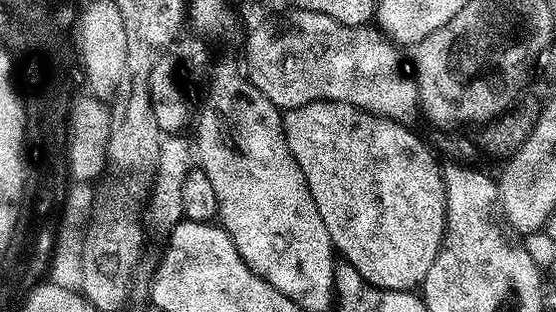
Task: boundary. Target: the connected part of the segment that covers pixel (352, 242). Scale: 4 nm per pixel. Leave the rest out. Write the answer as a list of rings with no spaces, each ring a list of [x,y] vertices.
[[[317,101],[316,103],[310,103],[309,105],[301,105],[300,107],[293,107],[282,112],[283,116],[283,132],[287,138],[287,144],[289,149],[293,153],[293,157],[297,161],[297,165],[301,165],[301,173],[305,173],[305,181],[309,185],[309,193],[313,197],[313,201],[317,205],[317,213],[321,213],[321,221],[325,221],[325,229],[329,229],[329,237],[331,238],[331,246],[335,248],[336,252],[346,262],[353,265],[353,269],[357,269],[357,273],[361,273],[361,277],[365,277],[365,281],[369,281],[375,287],[380,287],[386,291],[410,291],[412,289],[418,288],[422,284],[425,273],[429,273],[429,265],[433,265],[433,261],[437,257],[440,247],[443,245],[443,233],[447,229],[447,186],[443,184],[443,173],[444,168],[439,167],[439,163],[435,160],[435,155],[414,135],[411,131],[406,131],[402,126],[402,122],[387,119],[384,115],[374,115],[368,111],[362,111],[360,107],[354,107],[348,103],[338,103],[337,101]]]

